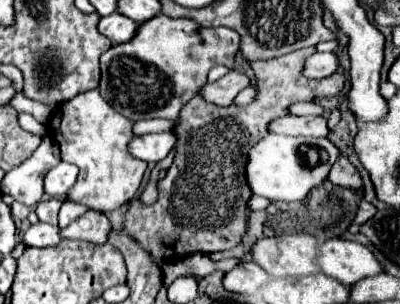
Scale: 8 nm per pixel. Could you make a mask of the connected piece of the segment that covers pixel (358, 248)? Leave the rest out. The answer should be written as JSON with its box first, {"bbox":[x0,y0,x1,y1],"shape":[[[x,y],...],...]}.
{"bbox":[318,238,382,286],"shape":[[[342,238],[326,240],[320,246],[318,266],[326,276],[340,280],[344,286],[382,272],[382,266],[366,246]]]}

